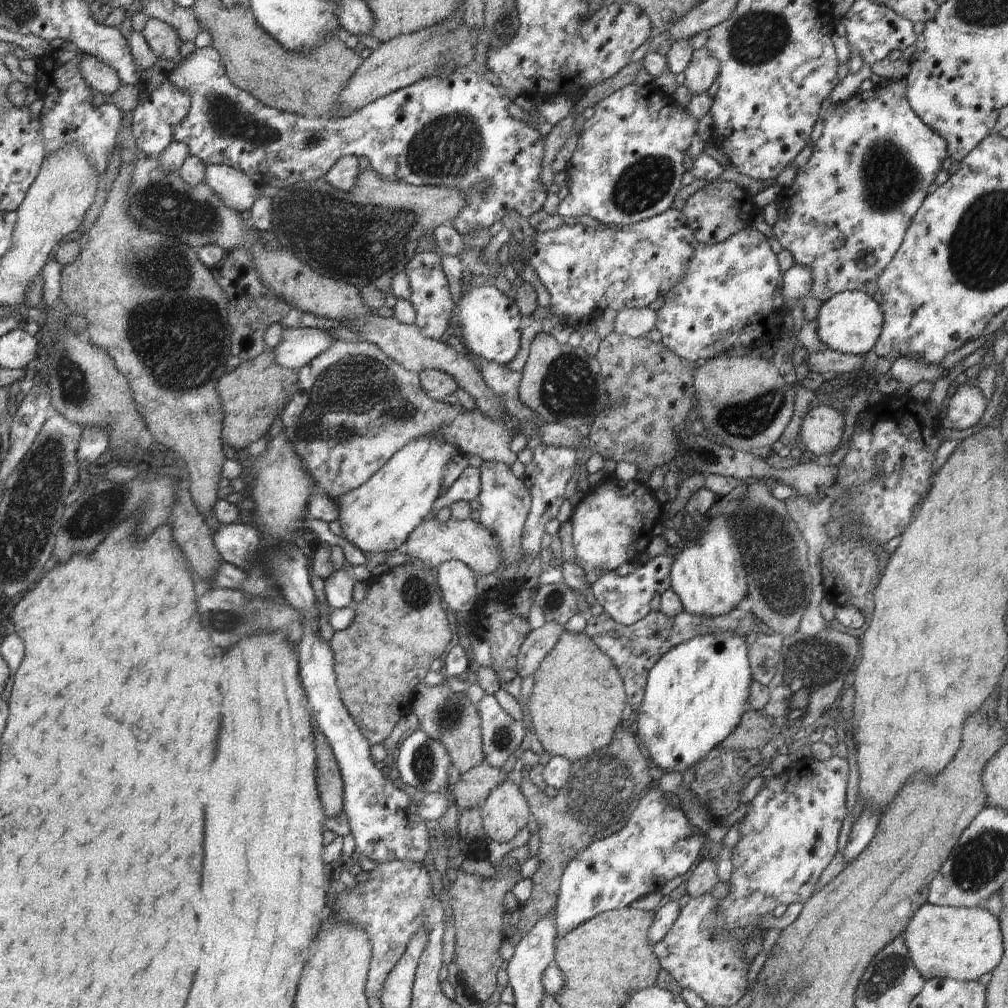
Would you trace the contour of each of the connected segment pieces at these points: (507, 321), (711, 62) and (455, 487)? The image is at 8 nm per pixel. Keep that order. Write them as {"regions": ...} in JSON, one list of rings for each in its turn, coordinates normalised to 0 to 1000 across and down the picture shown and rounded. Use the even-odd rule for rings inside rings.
{"regions":[[[[465,282],[460,285],[457,298],[454,304],[450,304],[448,311],[452,311],[454,314],[456,335],[460,343],[466,345],[470,352],[497,362],[502,362],[512,355],[518,339],[518,312],[510,296],[504,295],[490,283]]],[[[700,48],[690,49],[679,70],[679,84],[687,94],[700,92],[713,74],[713,63],[708,55]]],[[[462,463],[462,466],[452,475],[452,478],[444,484],[443,489],[436,496],[431,497],[428,510],[431,511],[437,504],[445,502],[449,498],[468,498],[472,496],[477,487],[477,472],[474,463]]]]}

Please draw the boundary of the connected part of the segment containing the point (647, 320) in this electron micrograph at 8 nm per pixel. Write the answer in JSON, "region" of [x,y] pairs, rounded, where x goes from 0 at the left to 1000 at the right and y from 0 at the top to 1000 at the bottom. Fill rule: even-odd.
{"region":[[[644,305],[616,308],[610,315],[610,328],[627,335],[641,334],[652,320],[652,309]]]}

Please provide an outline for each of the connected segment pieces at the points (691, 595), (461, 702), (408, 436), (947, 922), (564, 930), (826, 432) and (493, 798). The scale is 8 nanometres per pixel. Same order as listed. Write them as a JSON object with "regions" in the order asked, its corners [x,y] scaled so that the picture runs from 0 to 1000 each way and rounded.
{"regions":[[[[709,506],[700,527],[694,527],[692,540],[687,540],[673,548],[666,560],[666,584],[674,591],[679,606],[693,612],[713,612],[730,604],[740,591],[740,567],[736,563],[736,552],[719,509]]],[[[419,677],[413,683],[408,706],[411,706],[416,714],[416,724],[441,740],[447,758],[456,768],[480,756],[476,709],[471,698],[462,692],[460,688],[450,688],[442,679],[428,682]]],[[[333,337],[325,347],[311,355],[295,370],[296,377],[290,395],[278,409],[277,414],[285,437],[313,475],[314,487],[319,486],[321,490],[329,494],[359,482],[407,438],[427,433],[427,431],[430,436],[442,438],[461,451],[472,450],[480,457],[492,457],[504,462],[513,457],[512,450],[506,446],[505,442],[510,432],[516,429],[523,436],[534,433],[540,441],[572,444],[573,451],[584,443],[582,429],[566,426],[557,419],[535,418],[532,414],[525,418],[517,418],[508,411],[487,416],[473,404],[463,408],[455,400],[445,402],[439,398],[431,397],[419,385],[416,370],[403,367],[383,353],[376,343],[365,338],[348,340]]],[[[919,894],[904,909],[896,925],[902,951],[919,971],[926,968],[949,973],[970,973],[994,952],[996,932],[991,911],[973,901],[939,900]]],[[[648,777],[647,782],[628,802],[622,812],[622,817],[616,824],[608,826],[600,832],[589,834],[565,854],[557,869],[551,901],[553,933],[599,904],[618,902],[641,887],[657,885],[661,875],[669,870],[678,869],[688,859],[696,841],[693,831],[698,831],[698,825],[694,824],[691,828],[688,824],[688,819],[683,815],[678,804],[668,802],[665,796],[658,794],[657,787],[659,786],[655,784],[654,780],[650,780]]],[[[818,399],[803,406],[793,429],[794,438],[802,448],[815,455],[833,440],[837,431],[837,415],[831,406]]],[[[513,769],[486,785],[475,805],[482,831],[492,835],[508,833],[527,813]]]]}

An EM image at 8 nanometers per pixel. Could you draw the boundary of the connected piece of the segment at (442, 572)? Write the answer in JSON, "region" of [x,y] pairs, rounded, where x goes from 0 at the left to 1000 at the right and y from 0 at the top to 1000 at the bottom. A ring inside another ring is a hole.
{"region":[[[446,555],[439,558],[433,563],[434,576],[438,585],[438,593],[444,604],[449,608],[453,607],[467,607],[471,601],[476,587],[473,586],[474,569],[472,569],[465,562],[459,558]]]}

